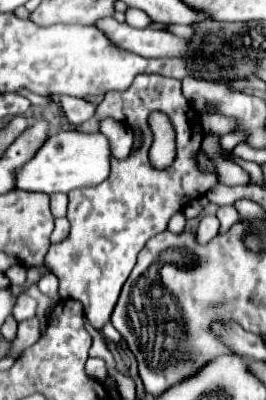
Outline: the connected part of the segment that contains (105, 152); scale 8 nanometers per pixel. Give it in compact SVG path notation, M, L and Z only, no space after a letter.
M58 132L40 152L18 172L16 188L28 192L70 192L76 188L92 188L104 182L110 176L110 158L112 148L110 140L102 132Z

